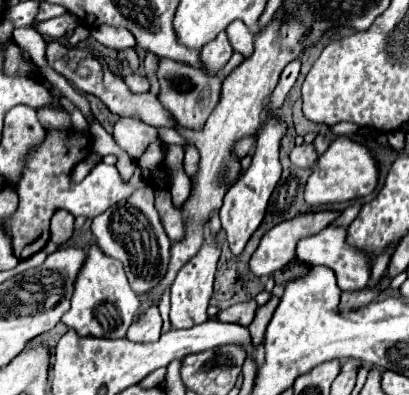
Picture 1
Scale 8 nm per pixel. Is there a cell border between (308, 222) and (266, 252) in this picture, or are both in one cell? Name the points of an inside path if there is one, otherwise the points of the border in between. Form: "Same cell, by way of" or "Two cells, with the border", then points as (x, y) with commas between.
Same cell, by way of (288, 237)

